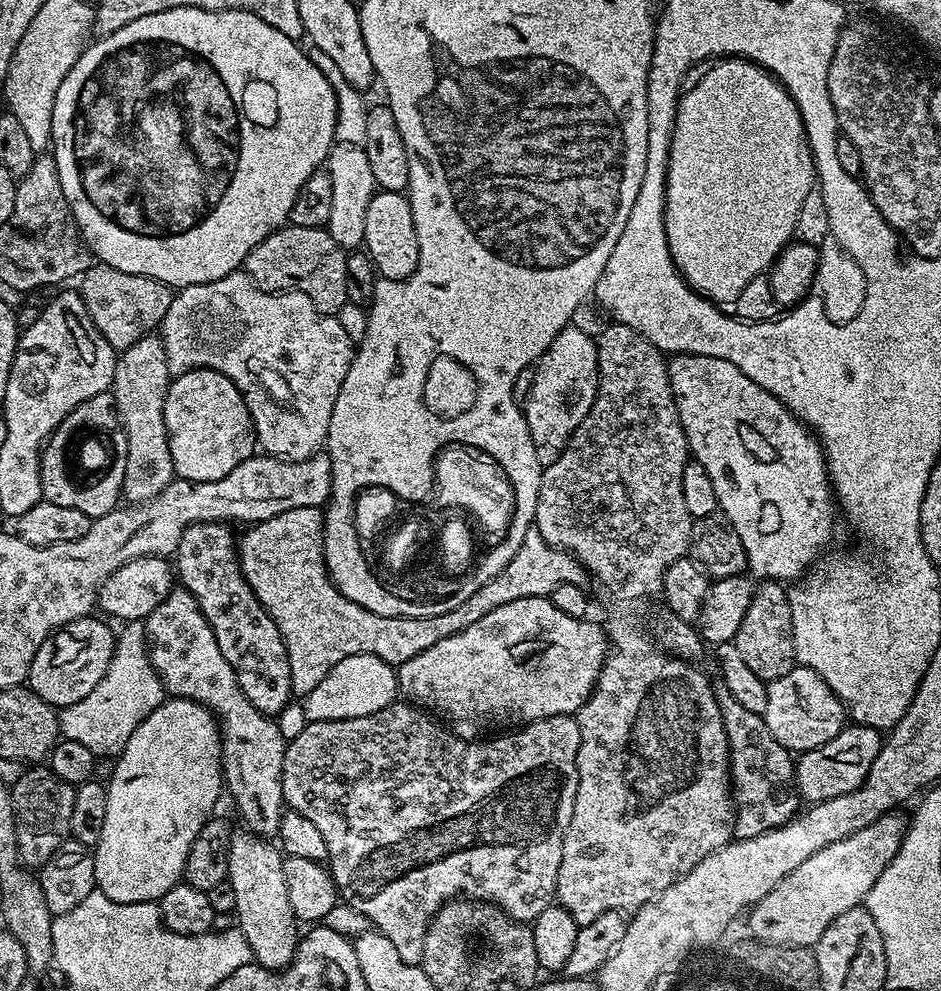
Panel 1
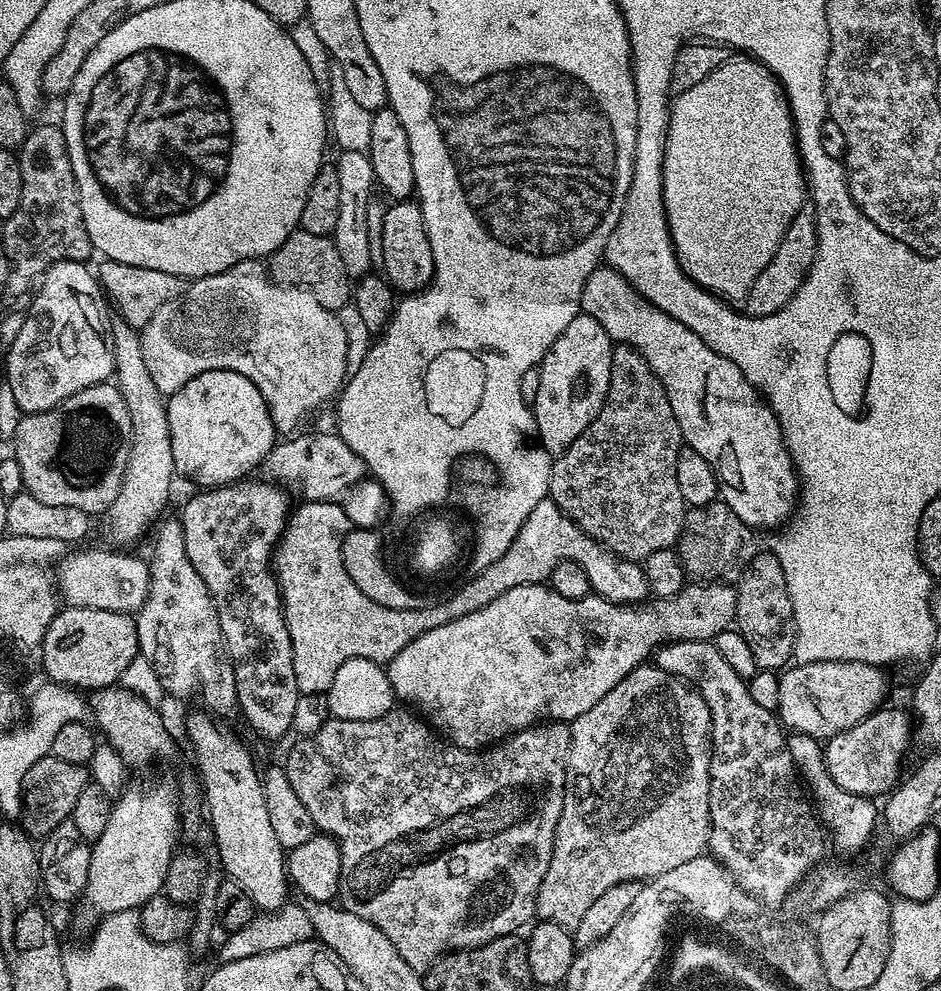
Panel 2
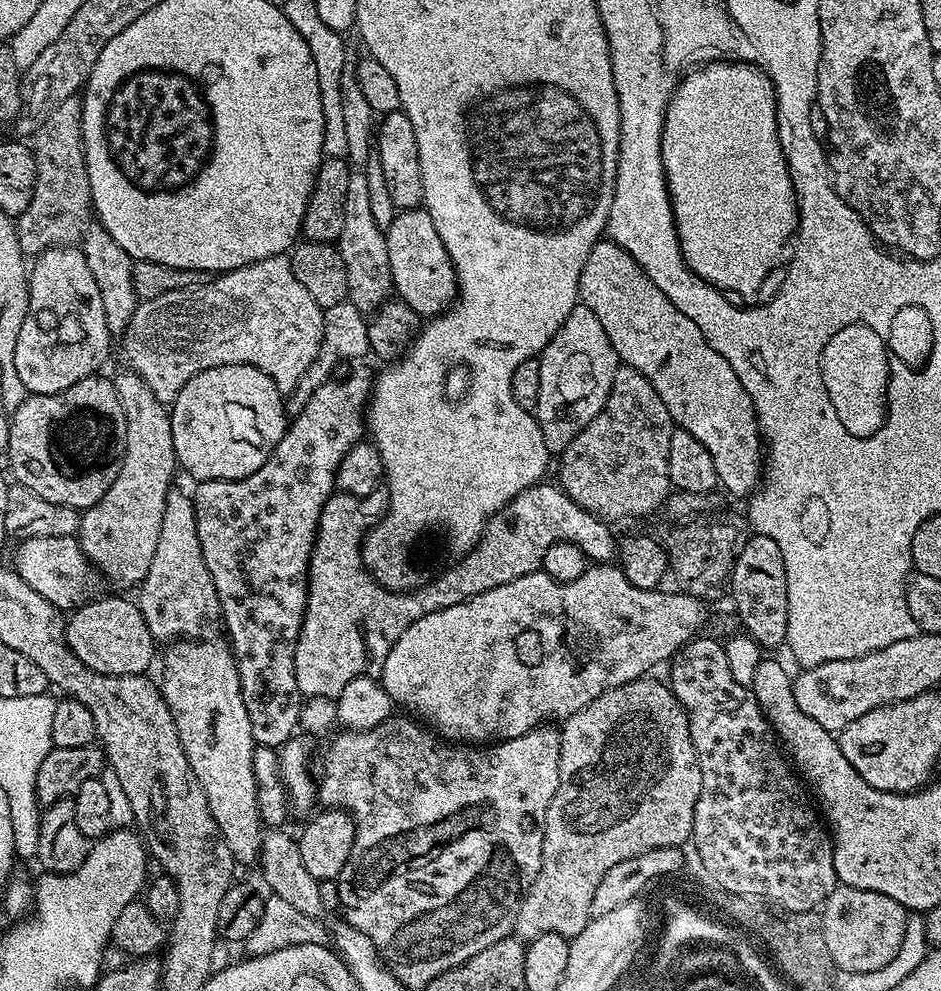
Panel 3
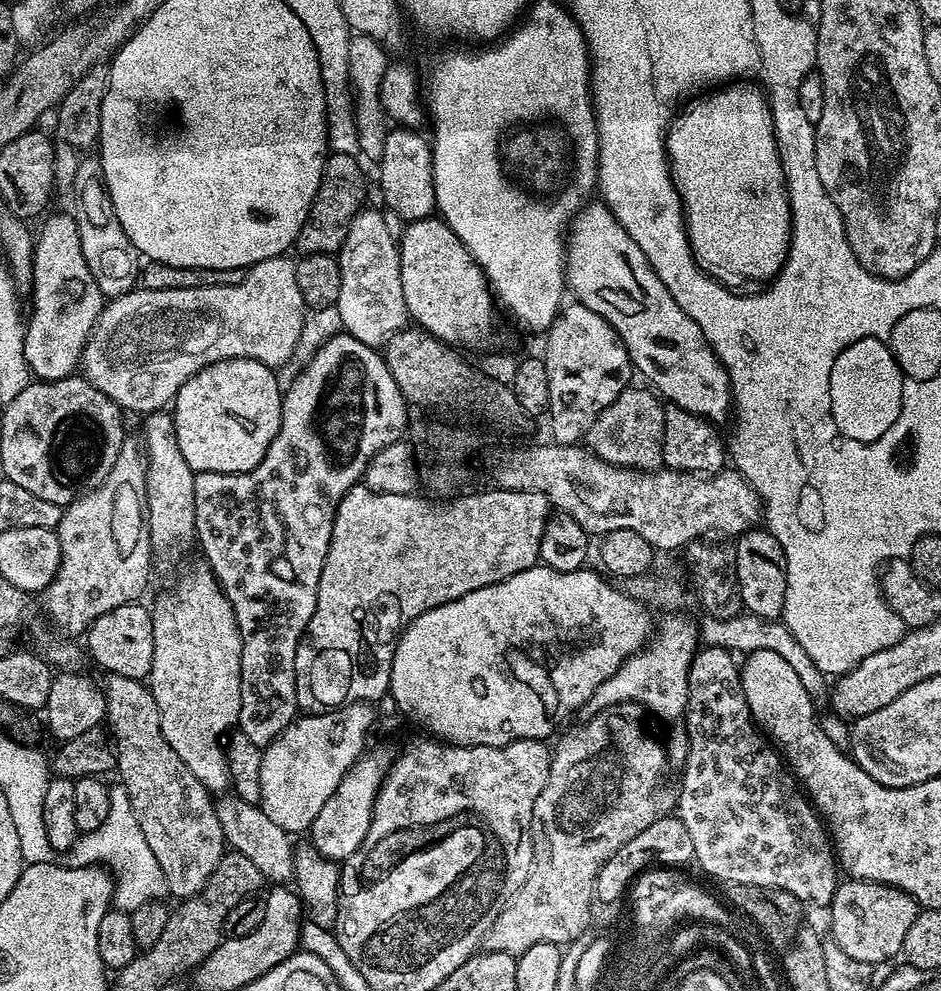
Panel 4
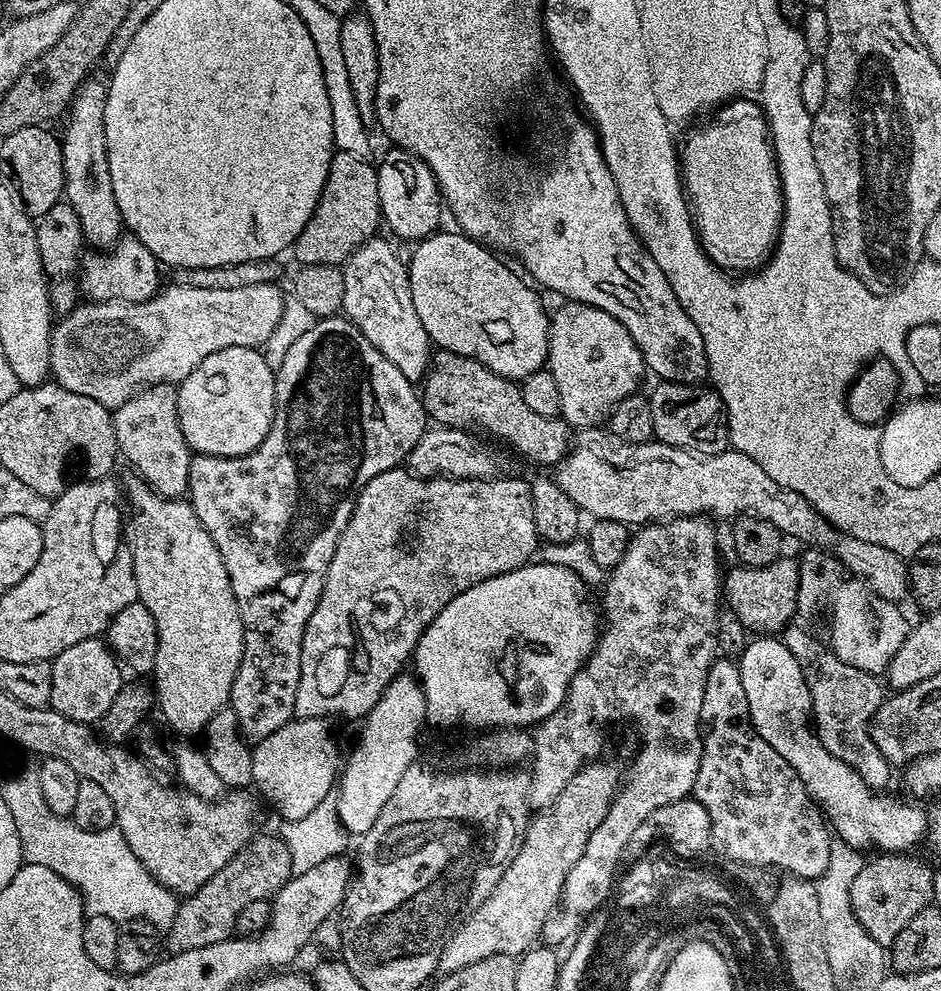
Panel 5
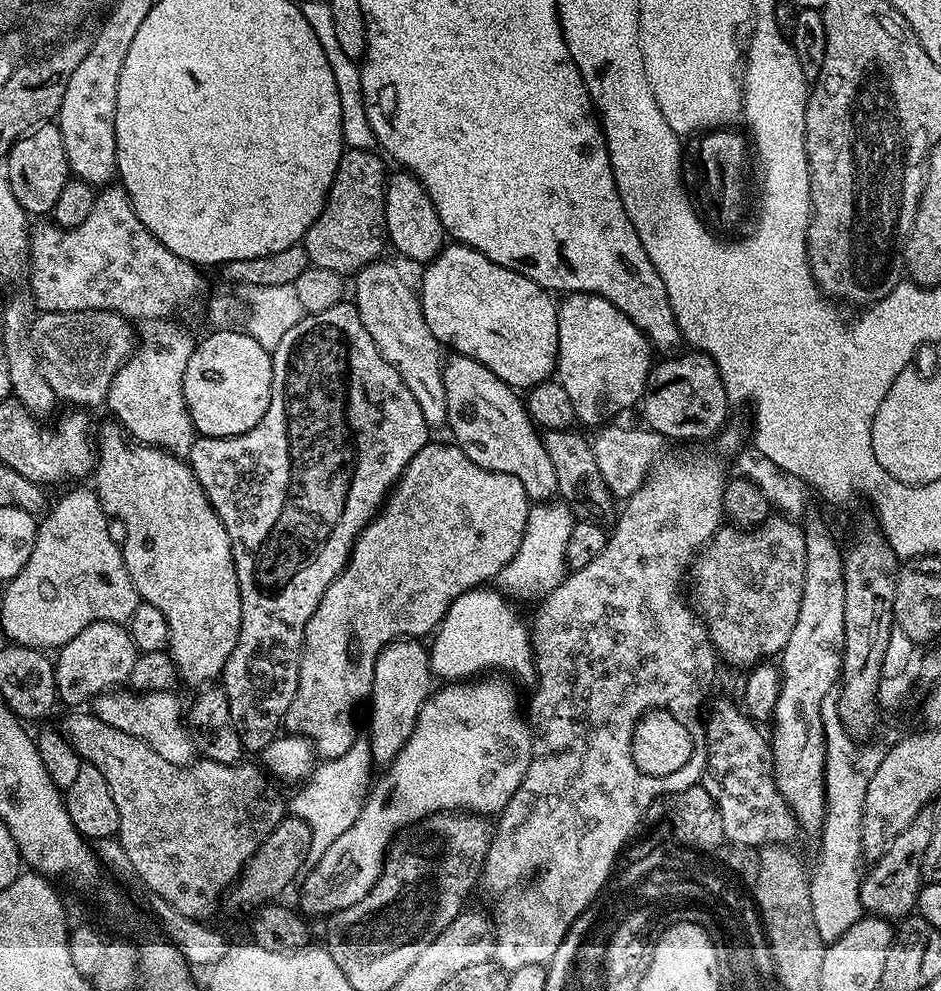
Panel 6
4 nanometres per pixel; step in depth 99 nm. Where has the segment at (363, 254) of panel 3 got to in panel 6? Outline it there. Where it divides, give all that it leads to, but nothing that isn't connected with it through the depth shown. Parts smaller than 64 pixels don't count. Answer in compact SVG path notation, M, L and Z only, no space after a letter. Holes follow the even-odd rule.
M384 263L367 264L361 272L355 273L356 297L354 297L354 303L356 312L360 315L362 326L366 326L366 334L370 334L370 338L374 338L382 358L386 358L386 362L390 362L390 366L394 366L394 370L398 370L402 382L406 382L406 386L410 390L410 394L414 394L414 402L418 402L419 408L422 409L422 418L426 418L429 426L443 425L448 419L448 411L446 410L446 386L442 371L442 355L440 356L442 346L434 338L430 326L426 326L420 297L414 291L413 285L411 288L404 281L403 274L394 265Z

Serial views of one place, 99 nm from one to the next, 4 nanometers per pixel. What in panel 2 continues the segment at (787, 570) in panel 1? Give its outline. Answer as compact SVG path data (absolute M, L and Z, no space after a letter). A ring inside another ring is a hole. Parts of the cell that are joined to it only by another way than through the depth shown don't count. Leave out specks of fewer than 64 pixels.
M595 268L590 278L586 278L580 306L583 315L598 318L598 322L602 322L602 330L606 330L608 337L616 344L628 344L638 354L642 354L642 358L646 358L650 370L654 370L658 382L662 382L666 390L670 410L674 410L674 418L680 427L681 441L702 454L706 462L710 462L720 487L719 499L751 529L779 529L791 517L798 503L796 468L792 465L792 455L784 445L778 418L756 387L744 377L742 370L738 370L738 366L734 366L730 358L710 350L710 346L706 346L706 342L702 342L702 338L694 334L694 330L682 326L682 322L658 310L658 306L634 291L631 282L622 278L622 274L618 274L618 270L613 268Z

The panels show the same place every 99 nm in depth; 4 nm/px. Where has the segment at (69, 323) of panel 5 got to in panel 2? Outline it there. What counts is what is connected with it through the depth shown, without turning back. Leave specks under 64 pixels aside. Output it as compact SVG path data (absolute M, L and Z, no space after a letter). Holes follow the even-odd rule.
M259 259L243 260L218 274L210 274L209 276L193 279L189 283L188 289L178 298L166 302L166 306L158 306L158 310L152 314L150 322L146 322L143 328L139 329L139 334L142 342L142 358L146 362L146 370L150 370L150 378L154 378L154 386L158 386L158 390L164 397L173 396L175 392L182 390L182 386L186 386L186 382L190 382L190 378L194 378L198 374L209 372L210 370L231 370L242 374L246 378L250 378L254 382L254 386L258 386L258 390L270 410L270 418L274 422L277 433L280 434L295 433L299 429L296 427L319 404L326 403L328 399L331 401L345 383L346 371L349 369L348 359L346 358L346 334L342 330L342 322L339 315L326 310L322 306L322 302L318 302L318 298L314 298L314 294L310 294L305 288L293 288L286 284L276 283L268 275L267 267Z

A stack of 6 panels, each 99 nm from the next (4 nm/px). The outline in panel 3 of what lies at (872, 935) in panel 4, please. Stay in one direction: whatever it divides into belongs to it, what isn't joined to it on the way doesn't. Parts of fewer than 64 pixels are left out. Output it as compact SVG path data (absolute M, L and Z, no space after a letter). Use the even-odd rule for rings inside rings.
M840 884L824 901L824 905L826 950L833 965L839 971L841 968L841 973L882 970L882 966L886 966L886 962L890 962L890 958L898 954L898 946L902 946L910 912L898 902L894 902L894 898L886 898L886 894L863 892L854 886Z

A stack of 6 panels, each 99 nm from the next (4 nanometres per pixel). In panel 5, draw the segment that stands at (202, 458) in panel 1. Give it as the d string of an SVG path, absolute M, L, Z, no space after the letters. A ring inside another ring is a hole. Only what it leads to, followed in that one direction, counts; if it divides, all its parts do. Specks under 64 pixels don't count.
M226 346L222 350L214 350L214 354L202 358L202 362L198 362L198 366L194 370L190 370L190 374L185 380L179 381L176 388L176 409L178 410L178 422L182 426L182 434L193 453L202 456L245 456L253 452L264 441L266 434L270 434L270 426L274 422L274 414L276 413L275 371L270 366L266 366L263 351L246 346Z

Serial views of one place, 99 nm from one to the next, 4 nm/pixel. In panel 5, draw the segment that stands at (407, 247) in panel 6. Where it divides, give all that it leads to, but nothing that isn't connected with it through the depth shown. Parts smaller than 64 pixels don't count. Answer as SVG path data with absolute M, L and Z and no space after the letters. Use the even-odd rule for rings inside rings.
M393 147L392 152L378 160L378 198L380 215L386 228L404 240L425 240L441 227L440 215L446 212L446 204L440 195L440 184L436 176L414 153Z

